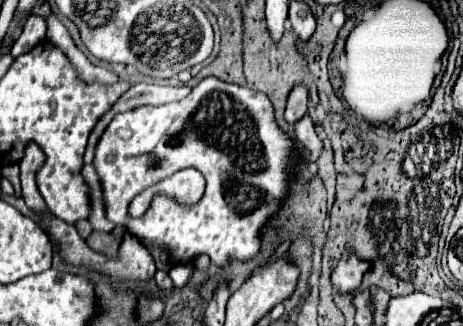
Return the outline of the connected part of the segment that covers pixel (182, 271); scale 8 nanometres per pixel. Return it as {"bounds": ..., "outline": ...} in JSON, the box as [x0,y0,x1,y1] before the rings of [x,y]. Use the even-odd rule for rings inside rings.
{"bounds":[168,266,194,288],"outline":[[[174,266],[168,274],[170,274],[172,282],[174,282],[178,288],[182,288],[182,286],[186,286],[186,284],[190,282],[190,278],[192,278],[192,274],[194,274],[194,268],[192,268],[192,266]]]}

